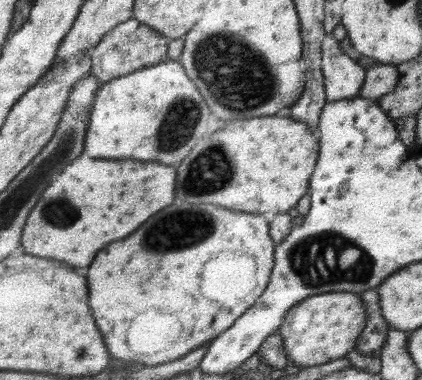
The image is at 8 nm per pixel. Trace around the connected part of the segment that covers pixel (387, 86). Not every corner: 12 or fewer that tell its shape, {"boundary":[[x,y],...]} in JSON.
{"boundary":[[375,63],[366,69],[360,96],[376,100],[393,92],[396,65]]}

